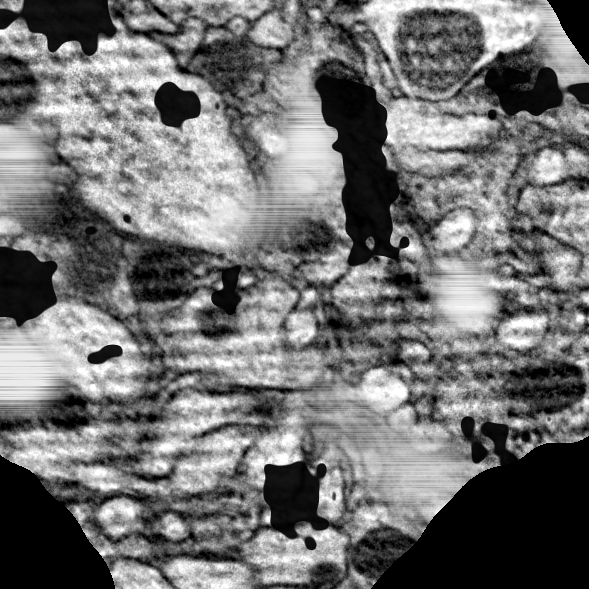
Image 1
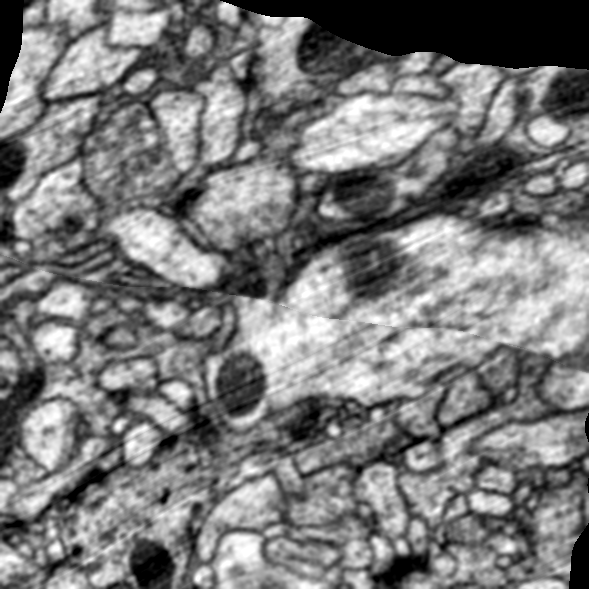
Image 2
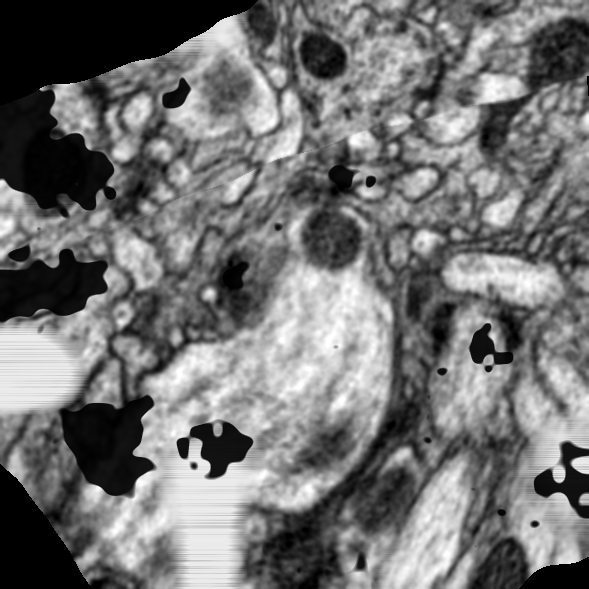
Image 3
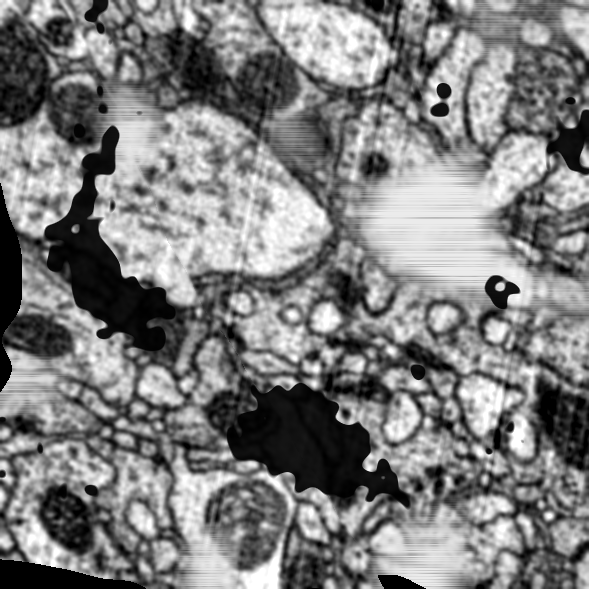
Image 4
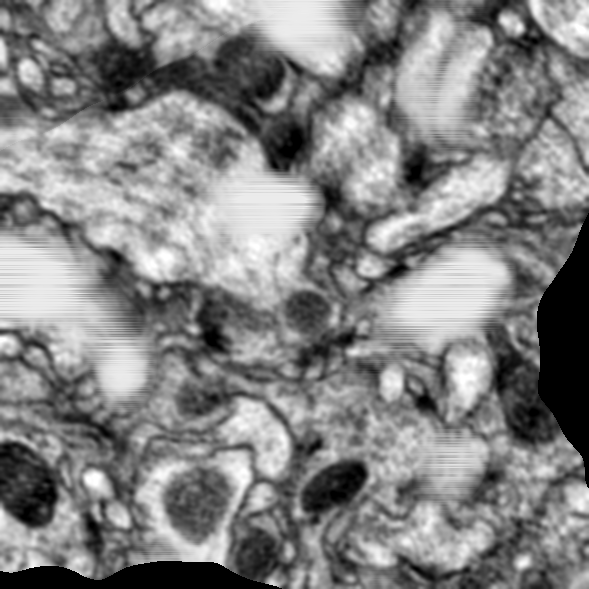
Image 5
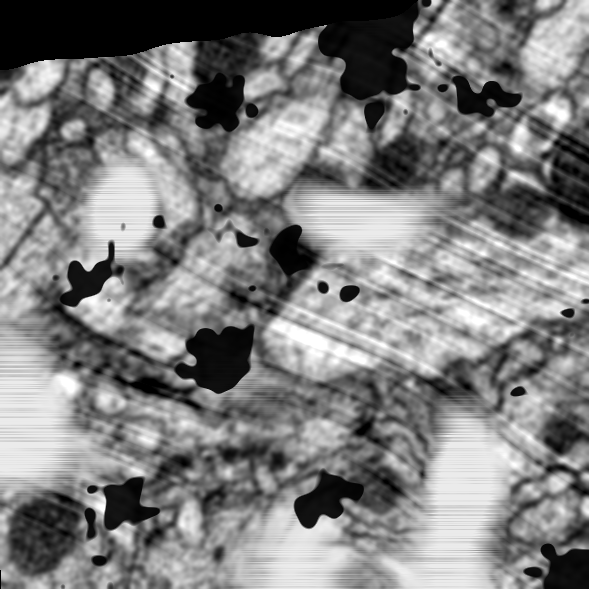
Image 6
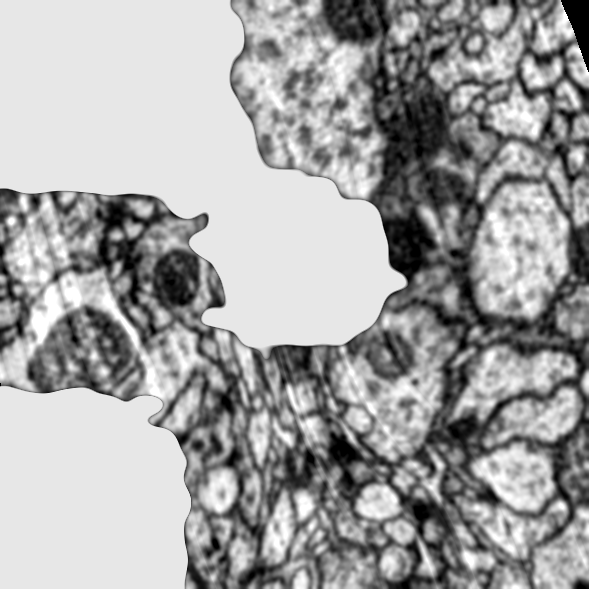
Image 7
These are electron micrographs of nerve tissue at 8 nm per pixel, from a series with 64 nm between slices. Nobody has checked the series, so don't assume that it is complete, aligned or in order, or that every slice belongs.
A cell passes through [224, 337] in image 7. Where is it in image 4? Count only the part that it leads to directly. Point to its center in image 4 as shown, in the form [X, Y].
[267, 365]

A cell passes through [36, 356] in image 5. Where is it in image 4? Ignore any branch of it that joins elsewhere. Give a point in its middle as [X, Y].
[73, 390]

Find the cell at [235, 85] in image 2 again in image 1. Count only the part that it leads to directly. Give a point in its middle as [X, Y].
[194, 413]

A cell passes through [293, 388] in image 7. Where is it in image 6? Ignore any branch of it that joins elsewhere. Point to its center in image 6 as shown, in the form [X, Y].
[210, 397]

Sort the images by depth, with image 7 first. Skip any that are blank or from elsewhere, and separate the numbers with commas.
7, 1, 4, 6, 5, 3, 2

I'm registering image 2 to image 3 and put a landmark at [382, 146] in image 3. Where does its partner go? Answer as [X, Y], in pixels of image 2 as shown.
[127, 432]

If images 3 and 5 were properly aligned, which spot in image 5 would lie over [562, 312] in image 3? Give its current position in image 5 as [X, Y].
[483, 148]

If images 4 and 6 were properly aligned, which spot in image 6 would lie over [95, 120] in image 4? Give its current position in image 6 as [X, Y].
[503, 217]

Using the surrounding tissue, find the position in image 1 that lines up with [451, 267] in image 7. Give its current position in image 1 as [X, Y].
[141, 321]

